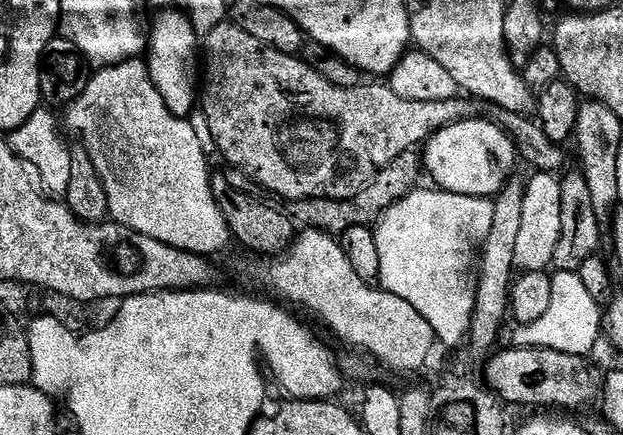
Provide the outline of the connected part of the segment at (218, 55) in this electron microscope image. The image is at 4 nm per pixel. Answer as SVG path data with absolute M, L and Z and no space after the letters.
M230 21L215 25L215 29L211 29L211 33L204 36L203 82L199 87L199 111L205 114L205 127L209 130L209 135L213 138L213 143L217 146L218 153L229 162L228 166L230 168L243 172L246 180L253 182L254 179L259 186L266 187L271 194L278 195L281 199L290 199L290 201L299 199L352 199L377 176L380 168L391 165L391 161L395 161L395 157L420 148L428 143L429 138L435 133L439 133L459 121L467 121L468 119L488 119L489 122L499 125L499 129L506 131L511 137L511 141L517 146L520 162L533 167L529 169L534 172L548 171L557 173L560 172L560 167L565 163L565 155L561 152L564 151L562 144L551 141L551 137L547 137L547 133L543 133L543 129L536 118L520 115L519 113L507 113L507 109L503 109L499 105L472 97L458 97L447 101L407 101L407 97L399 97L399 93L395 93L381 81L365 81L359 87L331 85L331 81L327 81L327 77L319 74L310 63L305 62L304 58L298 57L296 54L288 55L287 53L279 52L278 49L269 48L267 44L255 40L254 37L245 33L243 29Z

